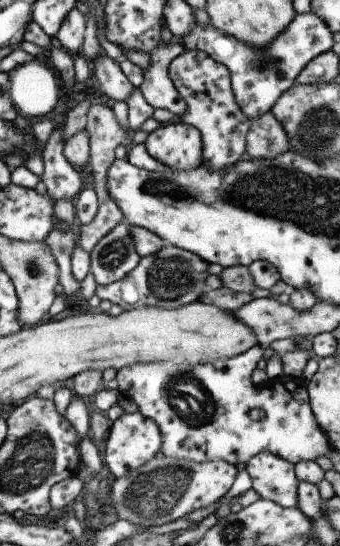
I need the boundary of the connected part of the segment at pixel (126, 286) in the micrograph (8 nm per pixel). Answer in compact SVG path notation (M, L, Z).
M165 242L157 254L140 259L139 264L125 278L104 287L97 285L95 295L99 301L109 300L125 311L155 306L162 309L181 308L201 300L206 291L205 280L209 278L209 266L211 264L201 260L197 254Z

